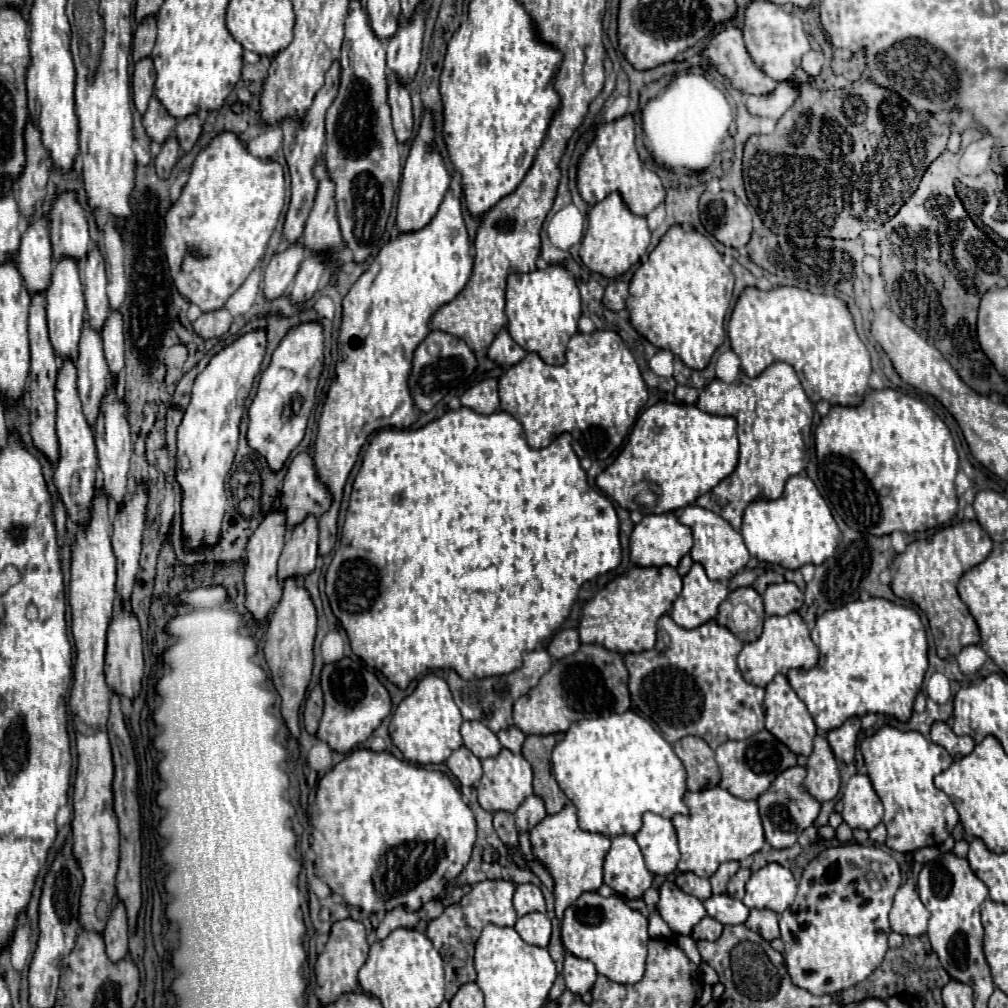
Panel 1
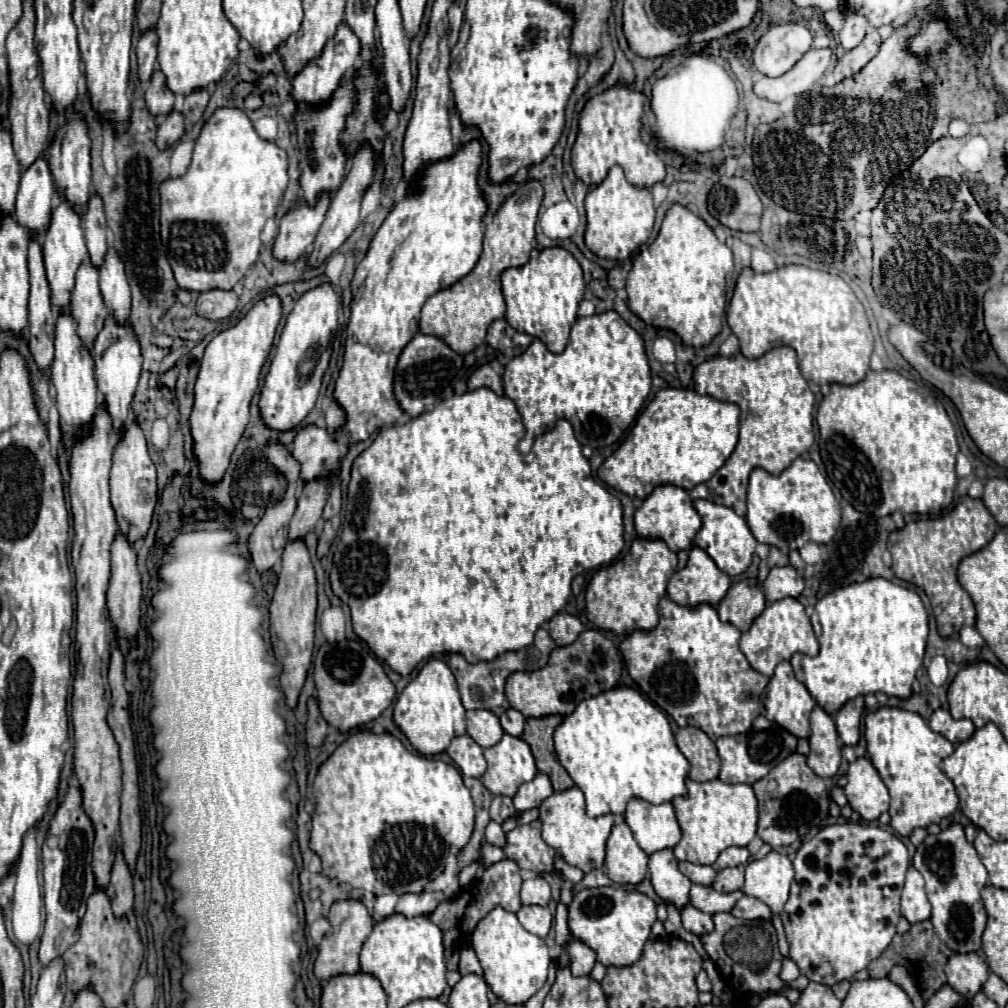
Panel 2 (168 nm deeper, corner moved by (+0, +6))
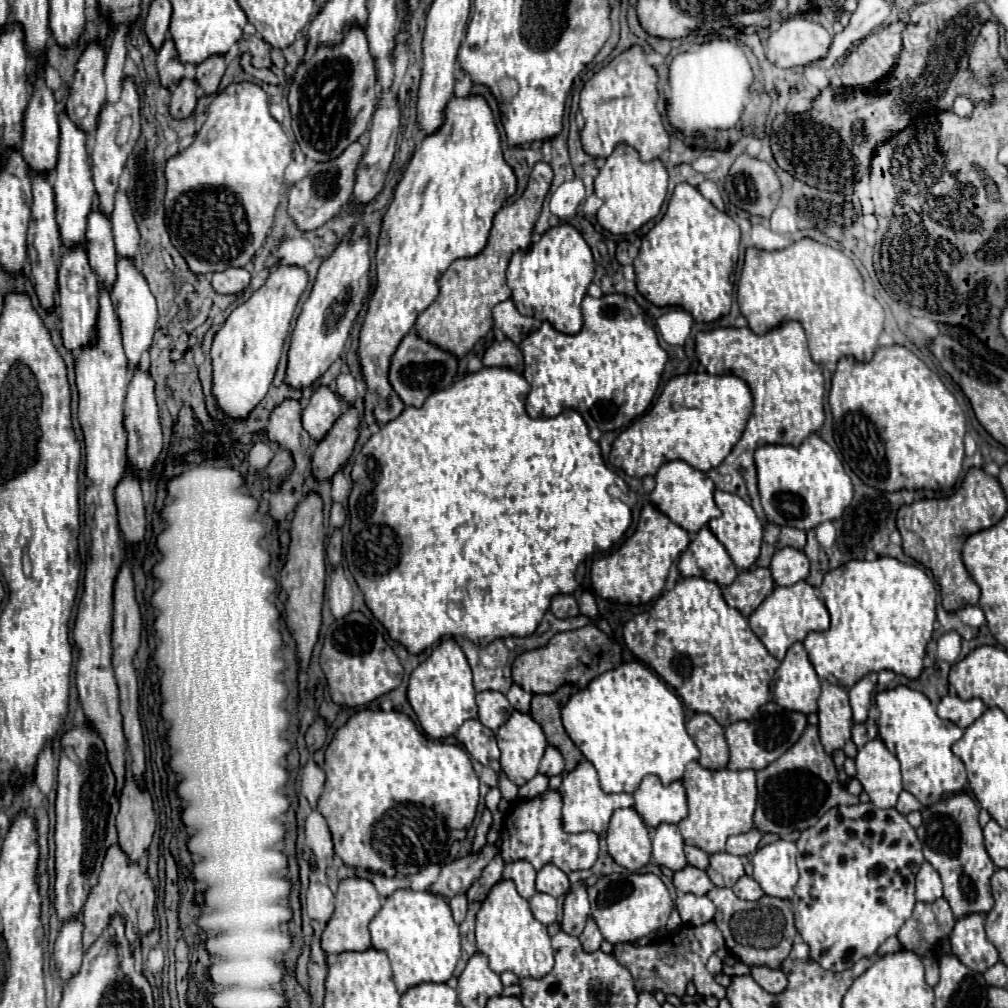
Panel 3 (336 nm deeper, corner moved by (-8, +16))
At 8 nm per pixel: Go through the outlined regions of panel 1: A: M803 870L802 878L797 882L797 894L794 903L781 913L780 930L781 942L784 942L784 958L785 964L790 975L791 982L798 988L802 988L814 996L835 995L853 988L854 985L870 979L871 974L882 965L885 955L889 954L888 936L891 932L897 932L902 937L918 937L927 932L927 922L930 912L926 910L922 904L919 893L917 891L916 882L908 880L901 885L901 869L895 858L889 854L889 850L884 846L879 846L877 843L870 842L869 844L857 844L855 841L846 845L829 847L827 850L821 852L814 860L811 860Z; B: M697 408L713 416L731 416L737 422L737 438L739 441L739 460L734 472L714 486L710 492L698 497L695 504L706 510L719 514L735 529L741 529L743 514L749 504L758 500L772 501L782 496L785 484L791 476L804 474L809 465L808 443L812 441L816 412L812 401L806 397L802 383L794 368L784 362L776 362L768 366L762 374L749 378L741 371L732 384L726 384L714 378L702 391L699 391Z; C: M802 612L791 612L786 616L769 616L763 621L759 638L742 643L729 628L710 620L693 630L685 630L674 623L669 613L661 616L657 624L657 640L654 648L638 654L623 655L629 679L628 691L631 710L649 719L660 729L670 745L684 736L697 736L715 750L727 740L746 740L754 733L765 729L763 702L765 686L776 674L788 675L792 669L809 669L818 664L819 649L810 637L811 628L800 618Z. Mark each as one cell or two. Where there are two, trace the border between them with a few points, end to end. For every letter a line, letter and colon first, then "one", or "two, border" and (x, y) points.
A: two, border (900, 884), (895, 891), (888, 913), (888, 923), (891, 931)
B: one
C: two, border (743, 643), (736, 659), (739, 672), (749, 683), (763, 689)

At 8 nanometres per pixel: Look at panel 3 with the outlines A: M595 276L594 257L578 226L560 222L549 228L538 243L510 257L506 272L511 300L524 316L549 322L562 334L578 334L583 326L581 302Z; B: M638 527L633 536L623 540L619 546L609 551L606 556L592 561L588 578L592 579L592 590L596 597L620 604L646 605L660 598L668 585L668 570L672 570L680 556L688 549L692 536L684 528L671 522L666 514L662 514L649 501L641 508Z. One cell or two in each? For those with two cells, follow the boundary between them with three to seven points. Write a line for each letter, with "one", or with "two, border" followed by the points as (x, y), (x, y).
A: one
B: one

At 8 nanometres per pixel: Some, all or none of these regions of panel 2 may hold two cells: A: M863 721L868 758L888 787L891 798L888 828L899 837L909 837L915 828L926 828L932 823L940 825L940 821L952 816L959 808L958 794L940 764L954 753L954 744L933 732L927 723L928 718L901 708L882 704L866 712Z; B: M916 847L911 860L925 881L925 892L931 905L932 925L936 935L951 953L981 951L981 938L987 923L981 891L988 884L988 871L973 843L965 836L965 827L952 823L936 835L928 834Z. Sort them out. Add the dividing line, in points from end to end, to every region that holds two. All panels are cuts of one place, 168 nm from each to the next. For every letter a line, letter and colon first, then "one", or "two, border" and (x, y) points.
A: one
B: one

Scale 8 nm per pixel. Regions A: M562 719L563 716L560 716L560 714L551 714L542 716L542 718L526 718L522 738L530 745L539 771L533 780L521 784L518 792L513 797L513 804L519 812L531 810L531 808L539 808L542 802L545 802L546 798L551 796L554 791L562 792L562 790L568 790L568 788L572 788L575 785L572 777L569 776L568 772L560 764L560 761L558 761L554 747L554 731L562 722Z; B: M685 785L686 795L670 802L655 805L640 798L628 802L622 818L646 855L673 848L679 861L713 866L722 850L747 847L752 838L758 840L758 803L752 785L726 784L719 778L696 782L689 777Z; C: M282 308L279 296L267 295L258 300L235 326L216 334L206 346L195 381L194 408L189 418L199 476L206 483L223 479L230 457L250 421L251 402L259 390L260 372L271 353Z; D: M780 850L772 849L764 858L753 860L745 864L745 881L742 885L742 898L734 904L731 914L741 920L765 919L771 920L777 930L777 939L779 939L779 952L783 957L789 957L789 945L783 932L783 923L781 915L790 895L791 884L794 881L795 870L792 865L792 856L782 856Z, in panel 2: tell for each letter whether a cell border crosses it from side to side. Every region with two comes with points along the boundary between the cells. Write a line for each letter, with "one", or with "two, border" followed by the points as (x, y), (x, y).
A: two, border (539, 771), (542, 771), (549, 778), (551, 786), (555, 790)
B: two, border (671, 801), (674, 815), (681, 831), (681, 838), (673, 846), (673, 849)
C: one
D: two, border (743, 895), (747, 894), (759, 899), (769, 909), (771, 919)

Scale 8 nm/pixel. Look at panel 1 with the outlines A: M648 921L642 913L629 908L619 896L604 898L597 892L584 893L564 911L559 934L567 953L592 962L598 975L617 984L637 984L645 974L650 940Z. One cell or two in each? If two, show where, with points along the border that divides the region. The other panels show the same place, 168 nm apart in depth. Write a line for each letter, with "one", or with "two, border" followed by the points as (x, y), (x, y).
A: one

